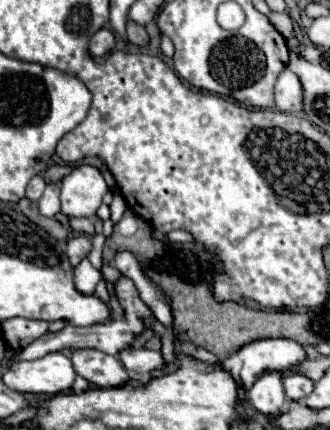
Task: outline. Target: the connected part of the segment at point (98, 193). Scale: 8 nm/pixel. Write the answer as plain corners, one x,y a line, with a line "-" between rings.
77,166
61,180
61,212
75,218
91,218
101,206
105,192
107,184
95,166

